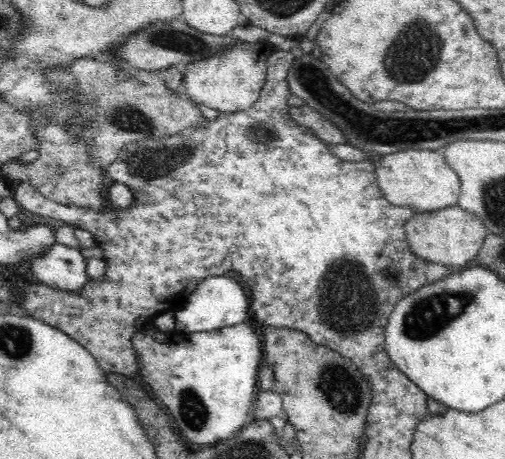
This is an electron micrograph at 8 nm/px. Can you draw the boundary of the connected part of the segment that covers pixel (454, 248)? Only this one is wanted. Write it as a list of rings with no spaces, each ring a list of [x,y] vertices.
[[[458,205],[432,212],[416,213],[414,218],[406,223],[405,231],[414,255],[425,261],[454,269],[475,262],[475,258],[481,255],[488,237],[488,230],[482,224],[482,220],[462,210]]]

